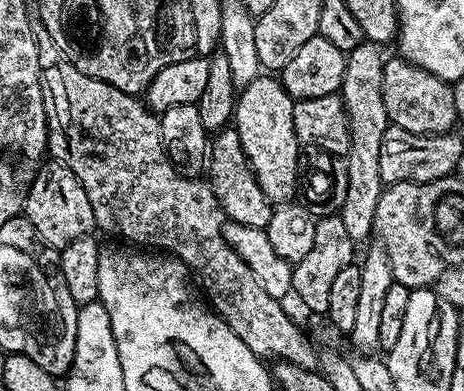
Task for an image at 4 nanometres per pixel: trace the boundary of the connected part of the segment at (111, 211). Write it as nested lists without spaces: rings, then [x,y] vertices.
[[[34,20],[32,27],[33,37],[37,41],[43,88],[47,98],[47,112],[49,115],[49,144],[47,146],[47,153],[54,162],[66,165],[75,175],[75,179],[79,179],[83,191],[87,191],[87,199],[91,199],[91,211],[93,212],[96,228],[98,230],[106,229],[107,232],[114,233],[117,237],[126,237],[129,240],[126,242],[132,243],[134,246],[152,247],[154,250],[164,251],[166,254],[179,258],[184,265],[189,266],[190,270],[195,274],[196,280],[199,282],[200,288],[203,290],[204,296],[207,298],[213,312],[223,318],[227,323],[227,327],[231,327],[231,331],[235,331],[235,335],[239,335],[239,339],[243,339],[243,343],[247,343],[247,347],[251,347],[251,351],[256,357],[262,359],[273,357],[272,359],[277,361],[290,361],[299,367],[317,369],[319,357],[317,361],[317,353],[313,350],[312,343],[301,334],[300,327],[289,318],[288,311],[281,306],[284,304],[278,298],[267,295],[267,291],[263,291],[263,287],[259,287],[259,279],[255,279],[255,275],[251,275],[251,267],[247,267],[247,263],[243,263],[243,259],[239,259],[239,255],[227,243],[227,239],[223,235],[223,227],[227,218],[225,212],[221,210],[221,204],[215,199],[215,191],[209,186],[208,180],[201,177],[184,177],[169,161],[169,157],[165,154],[165,144],[161,141],[160,116],[142,104],[142,102],[141,106],[140,100],[136,96],[119,91],[112,85],[103,83],[94,77],[83,75],[83,71],[79,71],[79,67],[75,67],[72,60],[63,52],[62,46],[51,39],[51,35],[47,32],[41,20]]]

